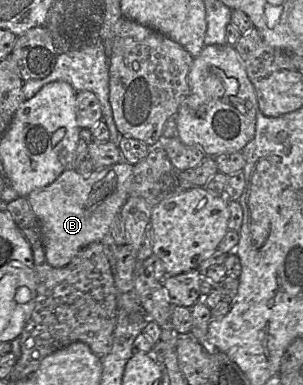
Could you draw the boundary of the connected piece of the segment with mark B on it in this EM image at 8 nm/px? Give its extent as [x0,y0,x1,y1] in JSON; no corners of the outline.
[28,160,133,266]

